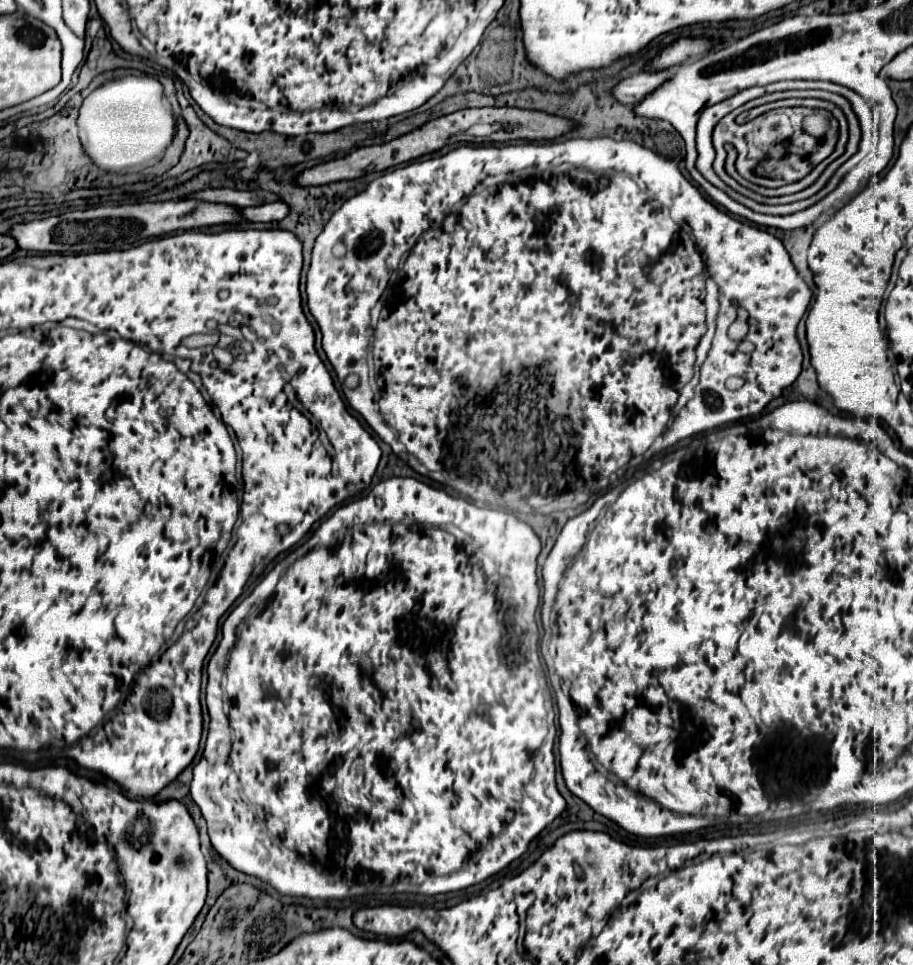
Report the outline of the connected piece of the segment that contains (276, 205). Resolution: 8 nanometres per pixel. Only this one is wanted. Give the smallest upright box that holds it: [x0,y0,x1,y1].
[242,202,290,222]

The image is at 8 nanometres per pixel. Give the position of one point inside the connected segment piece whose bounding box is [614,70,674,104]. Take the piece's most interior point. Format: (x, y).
(630, 91)

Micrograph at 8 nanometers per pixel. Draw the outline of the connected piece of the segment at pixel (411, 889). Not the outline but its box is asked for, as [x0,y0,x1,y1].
[190,477,564,900]

